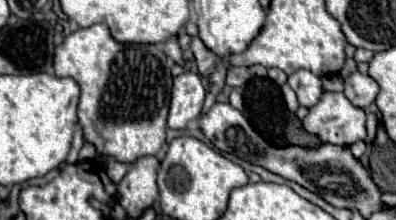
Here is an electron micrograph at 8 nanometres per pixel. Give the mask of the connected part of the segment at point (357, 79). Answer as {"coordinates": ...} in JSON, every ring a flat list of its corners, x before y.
{"coordinates":[[352,73,348,77,344,77,344,95,348,97,348,101,360,109,366,109,368,105,374,103,376,95,378,95,380,87,378,83,362,73]]}

